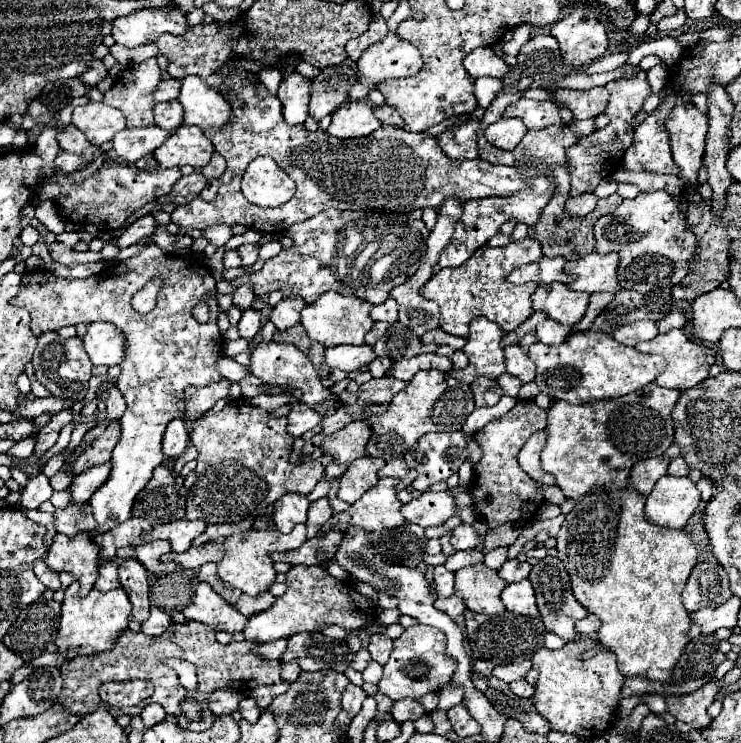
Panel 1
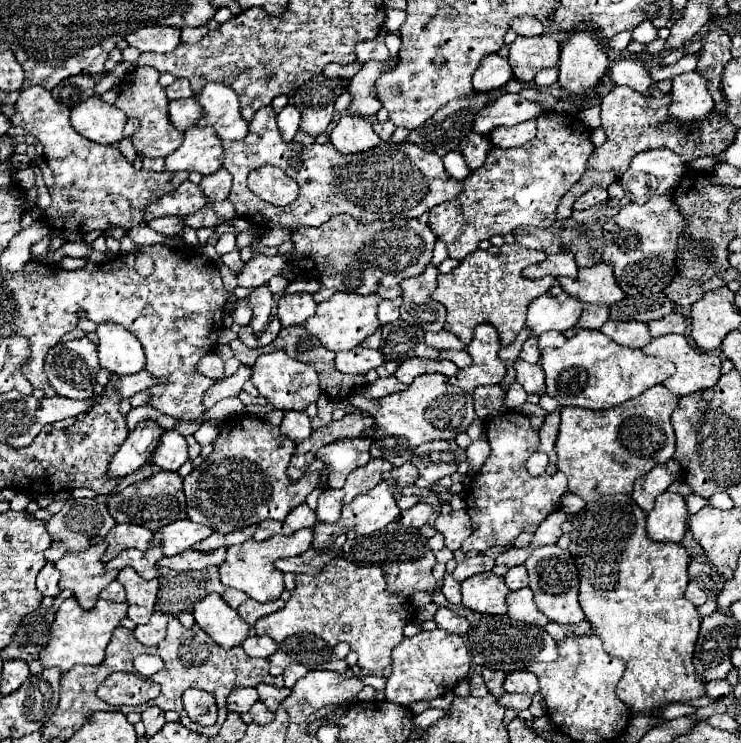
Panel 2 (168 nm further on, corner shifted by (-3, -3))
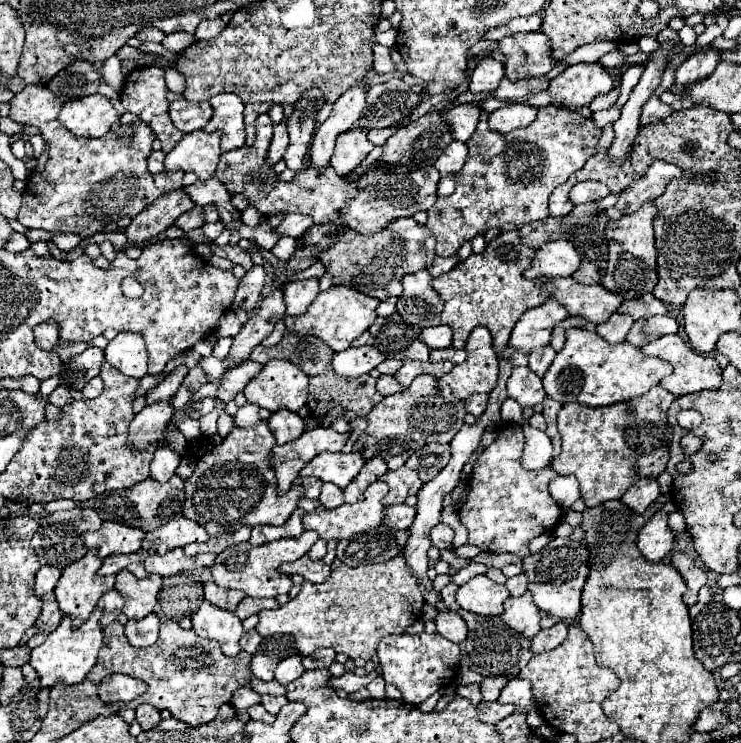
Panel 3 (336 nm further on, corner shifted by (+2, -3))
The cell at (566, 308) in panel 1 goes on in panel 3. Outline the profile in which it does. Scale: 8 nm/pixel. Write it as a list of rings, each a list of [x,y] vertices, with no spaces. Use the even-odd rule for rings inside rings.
[[[550,297],[544,305],[526,311],[518,319],[510,335],[510,345],[522,349],[524,353],[530,353],[538,345],[548,345],[552,329],[566,317],[570,317],[570,313],[566,313],[566,309],[562,309],[562,305]]]

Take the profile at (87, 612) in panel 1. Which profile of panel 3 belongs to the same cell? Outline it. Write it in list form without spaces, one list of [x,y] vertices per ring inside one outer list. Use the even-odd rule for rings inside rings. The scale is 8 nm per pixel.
[[[96,607],[88,621],[84,621],[80,627],[72,627],[70,617],[64,615],[60,625],[46,637],[46,641],[40,647],[32,649],[30,665],[36,669],[42,687],[52,687],[56,681],[64,681],[68,685],[80,683],[88,675],[88,671],[94,667],[98,651],[102,647],[100,617],[102,617],[102,609]]]

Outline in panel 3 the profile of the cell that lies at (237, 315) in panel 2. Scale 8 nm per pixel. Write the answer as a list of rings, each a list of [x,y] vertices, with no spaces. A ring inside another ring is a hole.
[[[226,311],[226,313],[220,317],[220,321],[218,321],[216,335],[220,335],[220,337],[234,337],[234,335],[240,333],[240,329],[242,329],[242,323],[240,323],[240,319],[236,317],[236,313],[234,313],[234,311]]]

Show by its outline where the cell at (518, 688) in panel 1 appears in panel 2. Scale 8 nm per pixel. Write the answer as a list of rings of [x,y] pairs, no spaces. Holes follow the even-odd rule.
[[[505,693],[499,701],[499,705],[507,707],[507,709],[515,709],[515,711],[521,711],[521,709],[527,709],[531,705],[531,697],[527,695],[511,695],[511,693]]]

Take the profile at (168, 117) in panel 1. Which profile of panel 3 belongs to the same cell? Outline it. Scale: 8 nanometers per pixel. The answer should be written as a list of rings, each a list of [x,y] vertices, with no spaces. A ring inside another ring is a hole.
[[[180,99],[170,103],[170,117],[180,131],[190,133],[196,129],[204,129],[204,125],[212,117],[212,107],[208,103],[192,103]]]

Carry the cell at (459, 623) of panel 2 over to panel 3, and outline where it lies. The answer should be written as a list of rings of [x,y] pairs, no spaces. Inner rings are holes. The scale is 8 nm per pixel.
[[[440,611],[440,613],[436,615],[434,623],[436,623],[436,627],[438,627],[438,633],[440,633],[444,639],[448,639],[448,641],[452,641],[452,643],[460,643],[460,641],[466,639],[468,629],[466,629],[464,619],[462,619],[458,613]]]

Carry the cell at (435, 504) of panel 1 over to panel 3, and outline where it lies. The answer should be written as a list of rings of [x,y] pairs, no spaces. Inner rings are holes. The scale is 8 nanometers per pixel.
[[[394,505],[394,507],[386,507],[384,509],[384,523],[390,529],[408,529],[416,517],[416,507],[408,507],[408,505]]]

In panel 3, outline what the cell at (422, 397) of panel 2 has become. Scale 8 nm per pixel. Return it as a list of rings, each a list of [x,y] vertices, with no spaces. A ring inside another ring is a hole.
[[[418,375],[408,389],[384,397],[366,415],[368,427],[360,437],[364,447],[362,455],[364,459],[382,455],[390,469],[398,469],[422,445],[432,441],[450,443],[464,425],[464,413],[464,401],[458,401],[450,389],[438,389],[438,383],[432,375]]]

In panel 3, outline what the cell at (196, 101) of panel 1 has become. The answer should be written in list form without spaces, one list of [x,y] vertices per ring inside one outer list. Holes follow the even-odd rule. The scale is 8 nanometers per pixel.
[[[220,93],[210,99],[212,119],[204,127],[206,131],[222,133],[222,151],[232,151],[244,145],[244,123],[242,111],[244,103],[234,93]]]

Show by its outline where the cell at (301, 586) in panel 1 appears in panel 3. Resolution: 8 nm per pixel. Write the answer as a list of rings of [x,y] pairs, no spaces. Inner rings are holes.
[[[402,555],[392,561],[360,567],[348,567],[334,559],[328,581],[320,585],[304,581],[300,593],[286,605],[258,613],[260,621],[256,631],[262,637],[292,633],[302,655],[312,655],[320,647],[332,647],[336,653],[344,653],[354,661],[370,661],[382,637],[402,633],[410,623],[420,619],[422,605],[424,599],[418,589],[418,579],[408,571]]]

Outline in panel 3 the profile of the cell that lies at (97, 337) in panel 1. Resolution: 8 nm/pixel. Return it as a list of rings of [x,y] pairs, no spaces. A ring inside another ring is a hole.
[[[118,333],[108,347],[104,349],[106,363],[110,363],[114,369],[128,377],[142,379],[148,371],[148,359],[146,359],[146,347],[144,339],[138,333]]]

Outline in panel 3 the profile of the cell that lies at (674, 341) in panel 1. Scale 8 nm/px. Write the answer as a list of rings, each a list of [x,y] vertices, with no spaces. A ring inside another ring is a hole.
[[[662,335],[660,339],[656,339],[652,343],[646,343],[642,347],[642,353],[666,359],[674,367],[674,373],[660,381],[660,387],[664,387],[666,391],[674,393],[676,397],[678,395],[688,395],[688,393],[696,393],[696,391],[704,391],[704,389],[718,389],[722,385],[722,369],[718,367],[716,359],[710,357],[710,355],[696,353],[692,347],[688,347],[684,343],[684,339],[680,335]]]

